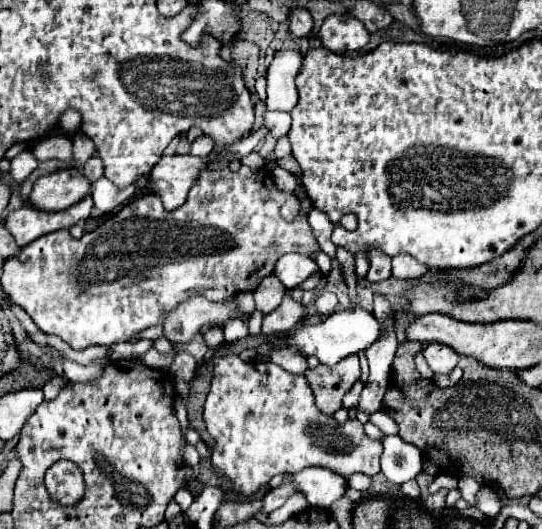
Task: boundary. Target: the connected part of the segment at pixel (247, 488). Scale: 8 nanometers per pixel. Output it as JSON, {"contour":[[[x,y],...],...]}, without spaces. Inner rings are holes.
{"contour":[[[227,354],[227,356],[213,356],[213,380],[211,380],[211,388],[209,388],[209,394],[207,394],[207,402],[205,402],[205,424],[207,424],[207,432],[217,440],[217,444],[213,446],[213,454],[211,454],[211,464],[213,468],[227,480],[231,480],[231,494],[233,496],[243,496],[243,498],[251,498],[257,494],[257,490],[261,486],[265,486],[273,476],[277,474],[285,474],[285,472],[299,472],[299,468],[307,468],[307,466],[323,466],[323,468],[329,468],[337,474],[341,474],[343,478],[349,478],[351,474],[367,474],[367,476],[375,476],[379,474],[381,466],[379,466],[379,456],[381,456],[381,442],[379,440],[373,440],[365,434],[363,430],[363,424],[357,420],[357,418],[349,418],[345,424],[337,424],[333,416],[325,416],[317,404],[315,404],[315,398],[313,398],[313,392],[305,380],[305,376],[297,376],[297,374],[291,374],[291,372],[285,372],[283,368],[279,368],[277,364],[273,362],[243,362],[239,358],[239,354]],[[325,438],[331,438],[331,444],[329,446],[323,446],[325,444]]]}

